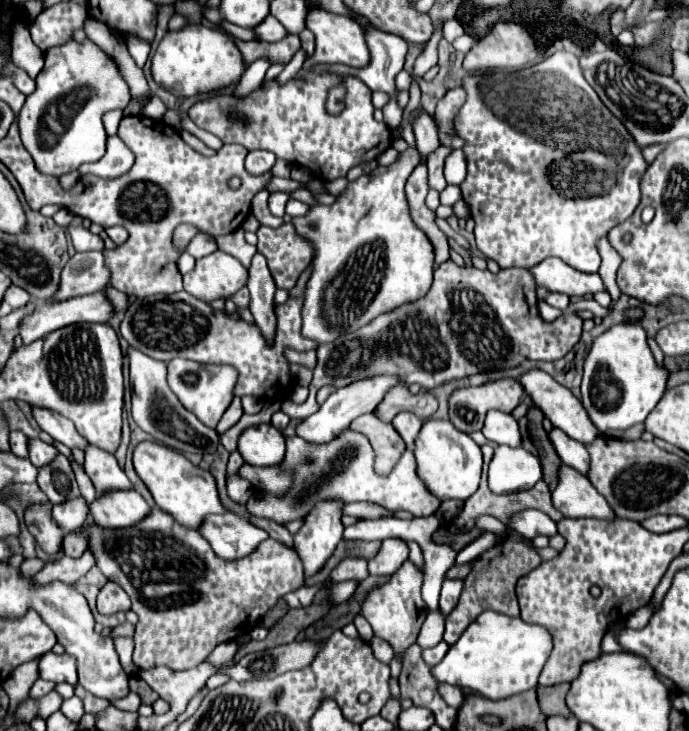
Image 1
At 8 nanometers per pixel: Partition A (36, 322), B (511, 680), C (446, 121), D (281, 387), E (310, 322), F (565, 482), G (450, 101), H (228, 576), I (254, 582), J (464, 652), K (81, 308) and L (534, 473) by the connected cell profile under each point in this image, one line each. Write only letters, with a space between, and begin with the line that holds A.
A K
B J
C G
D
E
F
H I
L

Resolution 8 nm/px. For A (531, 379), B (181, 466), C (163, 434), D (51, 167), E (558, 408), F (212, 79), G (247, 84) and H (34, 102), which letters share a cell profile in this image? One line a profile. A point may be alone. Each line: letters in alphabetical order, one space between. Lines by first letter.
A E
B
C
D H
F
G

